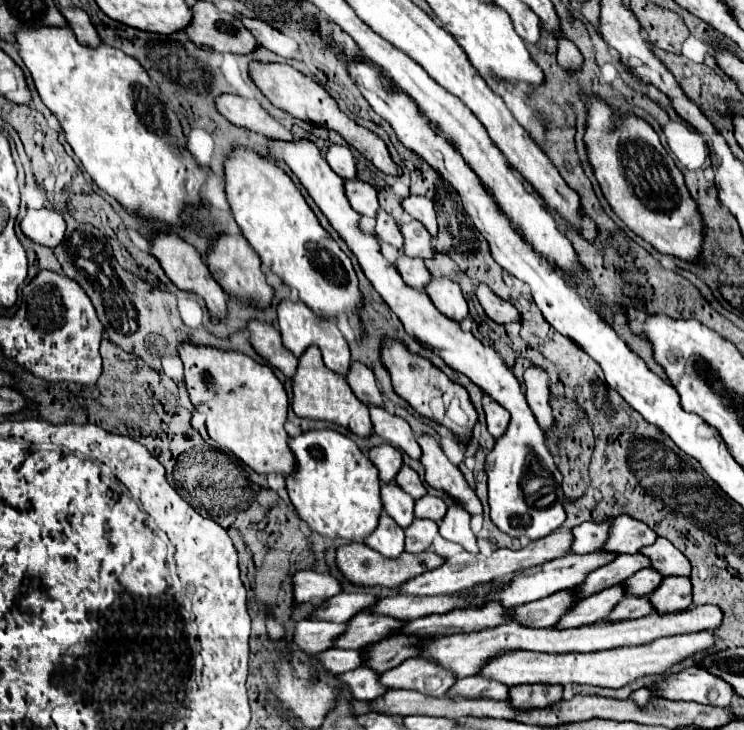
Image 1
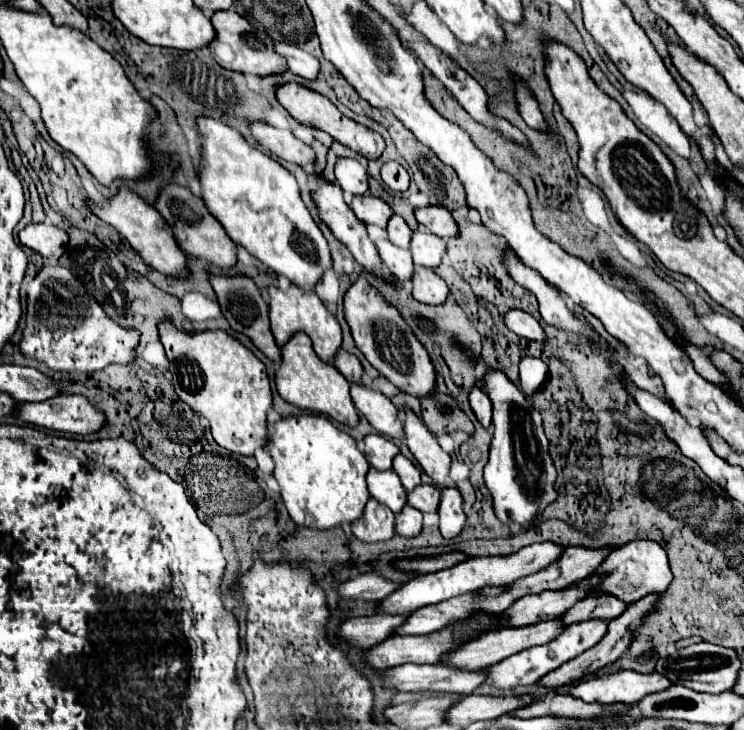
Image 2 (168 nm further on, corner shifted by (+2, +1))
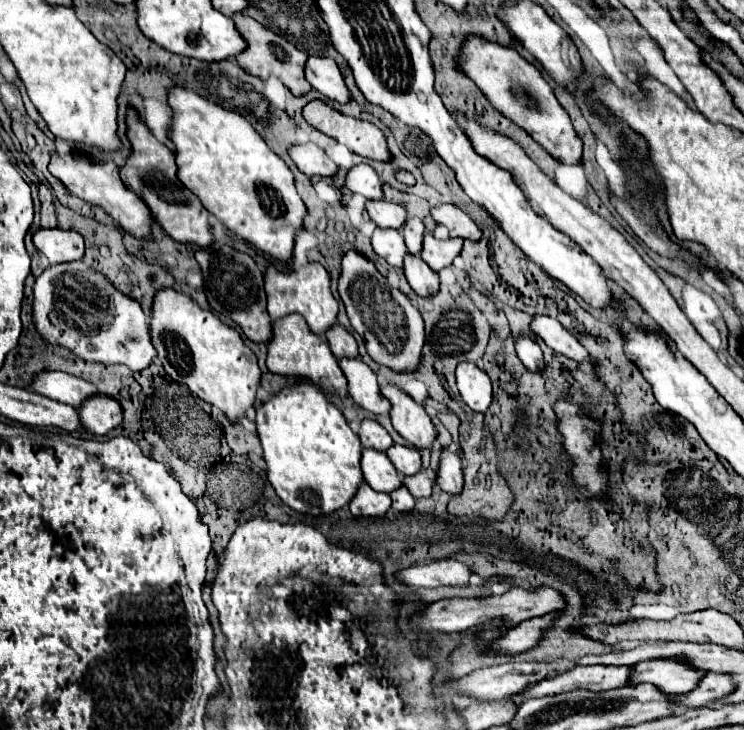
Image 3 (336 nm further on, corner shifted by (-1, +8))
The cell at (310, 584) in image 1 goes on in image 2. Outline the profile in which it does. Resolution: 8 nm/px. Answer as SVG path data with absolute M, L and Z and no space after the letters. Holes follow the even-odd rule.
M364 573L358 575L342 585L338 585L338 593L342 597L352 597L352 599L384 599L390 593L394 593L400 585L376 575L376 573Z

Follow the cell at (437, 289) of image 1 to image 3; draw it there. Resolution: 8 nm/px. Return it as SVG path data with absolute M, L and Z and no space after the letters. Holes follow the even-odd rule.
M409 254L403 272L407 276L407 282L419 296L435 296L435 292L439 292L439 274L435 274L419 256Z

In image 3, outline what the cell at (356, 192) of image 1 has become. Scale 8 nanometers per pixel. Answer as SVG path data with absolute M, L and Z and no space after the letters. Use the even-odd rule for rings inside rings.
M367 200L365 208L369 218L379 228L401 228L407 218L407 212L403 206L387 202L387 200Z

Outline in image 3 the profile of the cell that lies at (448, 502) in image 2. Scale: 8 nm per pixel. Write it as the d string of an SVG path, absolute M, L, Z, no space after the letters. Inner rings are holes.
M443 450L441 466L437 472L437 486L449 496L459 496L463 492L463 466L461 458L449 450Z

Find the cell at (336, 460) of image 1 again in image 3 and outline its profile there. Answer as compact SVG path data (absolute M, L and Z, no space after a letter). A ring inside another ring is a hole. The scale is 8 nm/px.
M297 384L293 388L283 388L261 408L257 408L257 432L263 446L263 458L267 462L267 478L273 484L277 496L295 512L325 516L343 506L347 506L357 494L359 484L363 482L361 472L361 452L363 446L359 436L349 428L343 414L325 398L325 394L311 384Z

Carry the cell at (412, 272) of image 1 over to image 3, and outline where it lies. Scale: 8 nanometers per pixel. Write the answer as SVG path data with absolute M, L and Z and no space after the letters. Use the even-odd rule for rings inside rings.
M377 228L373 232L373 250L385 258L391 266L395 268L403 268L403 260L405 256L409 254L405 242L403 242L403 236L399 230L383 230L383 228Z

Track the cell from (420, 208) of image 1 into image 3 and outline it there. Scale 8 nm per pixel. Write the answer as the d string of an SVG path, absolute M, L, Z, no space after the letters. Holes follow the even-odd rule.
M441 204L441 206L431 208L431 216L433 216L435 222L445 224L449 228L451 236L469 238L469 240L479 240L481 238L481 230L469 218L469 214L465 214L461 208L457 208L453 204Z

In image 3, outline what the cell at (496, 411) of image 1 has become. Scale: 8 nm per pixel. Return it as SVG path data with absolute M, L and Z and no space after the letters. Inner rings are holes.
M461 362L457 366L457 388L465 404L475 412L487 412L491 406L491 382L489 376L471 362Z

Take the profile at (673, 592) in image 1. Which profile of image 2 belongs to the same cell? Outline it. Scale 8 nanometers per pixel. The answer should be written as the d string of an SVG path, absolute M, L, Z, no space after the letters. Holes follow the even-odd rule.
M652 593L652 595L646 595L644 599L640 599L638 603L628 605L626 611L624 611L618 619L612 619L612 621L608 623L608 631L606 631L604 639L602 639L596 647L584 651L582 655L578 655L578 657L574 657L574 659L570 659L570 661L566 661L562 667L550 671L546 677L540 679L540 683L546 685L546 687L550 687L550 689L554 689L554 687L564 687L564 685L568 685L568 683L574 683L574 681L582 679L582 677L588 675L588 673L594 673L596 669L600 669L600 667L604 667L604 665L608 665L608 663L614 663L614 661L616 661L616 659L628 649L628 643L632 641L632 633L634 633L634 629L640 627L642 617L644 617L648 611L654 609L654 605L656 605L656 597L658 597L658 595Z

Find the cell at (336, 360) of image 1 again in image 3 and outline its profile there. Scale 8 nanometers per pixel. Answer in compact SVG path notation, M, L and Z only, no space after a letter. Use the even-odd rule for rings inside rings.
M309 262L307 266L289 274L277 272L277 268L269 266L265 272L265 292L267 292L267 310L271 320L279 320L293 312L299 312L307 320L311 332L315 332L321 338L337 322L339 304L331 294L327 270L317 262Z

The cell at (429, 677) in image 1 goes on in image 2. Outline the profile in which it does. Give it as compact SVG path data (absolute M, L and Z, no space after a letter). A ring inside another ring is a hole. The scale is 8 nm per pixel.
M554 619L554 621L542 621L542 623L536 623L536 625L528 625L528 627L522 627L522 629L500 629L500 631L490 631L486 635L482 635L480 639L474 639L472 643L466 643L462 645L460 651L448 655L448 659L442 659L444 663L450 663L450 665L456 665L456 667L464 667L464 669L478 669L478 667L488 667L488 665L494 665L494 663L500 663L500 659L506 659L518 651L524 651L528 647L534 647L534 645L544 645L548 641L552 641L558 633L562 633L564 627L560 623L560 619Z

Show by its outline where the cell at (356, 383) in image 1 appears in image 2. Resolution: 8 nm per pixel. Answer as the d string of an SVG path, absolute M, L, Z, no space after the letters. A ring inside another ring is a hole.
M340 349L340 353L336 353L336 359L334 359L334 367L350 381L350 383L360 383L362 379L362 365L358 361L356 355Z

